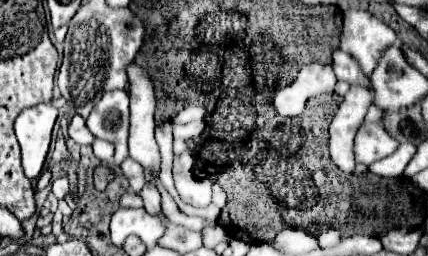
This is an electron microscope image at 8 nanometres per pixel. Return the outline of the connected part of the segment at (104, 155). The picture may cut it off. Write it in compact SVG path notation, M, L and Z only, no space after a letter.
M96 139L96 141L92 143L92 147L94 147L94 155L96 155L102 163L112 163L112 159L114 159L114 149L112 149L112 143Z

